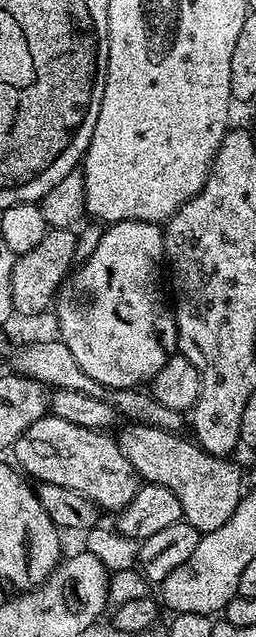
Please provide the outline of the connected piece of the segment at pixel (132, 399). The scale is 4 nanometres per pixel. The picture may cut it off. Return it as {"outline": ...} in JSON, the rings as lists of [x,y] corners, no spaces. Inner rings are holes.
{"outline":[[[60,339],[47,341],[46,343],[31,343],[20,348],[17,355],[16,374],[25,375],[28,379],[33,379],[49,389],[75,389],[87,393],[91,397],[99,397],[105,403],[110,403],[114,411],[122,416],[127,415],[128,420],[136,423],[145,423],[148,426],[154,426],[155,429],[180,432],[182,412],[175,409],[167,409],[159,400],[154,399],[148,390],[135,387],[104,387],[99,381],[87,377],[83,369],[79,369],[79,361],[67,349],[67,345]]]}

